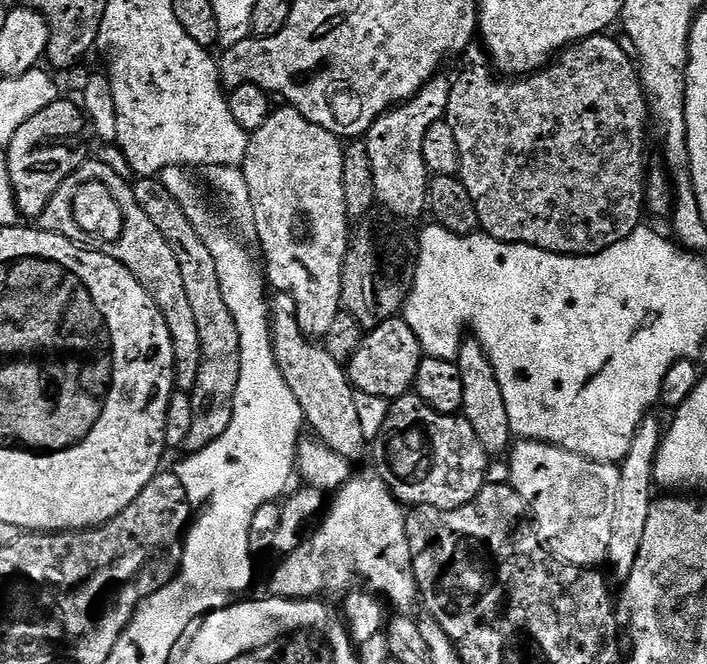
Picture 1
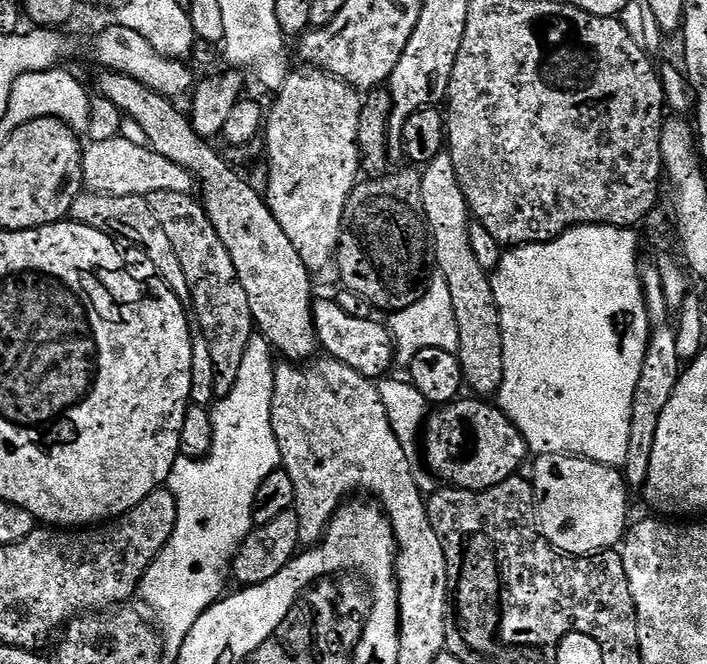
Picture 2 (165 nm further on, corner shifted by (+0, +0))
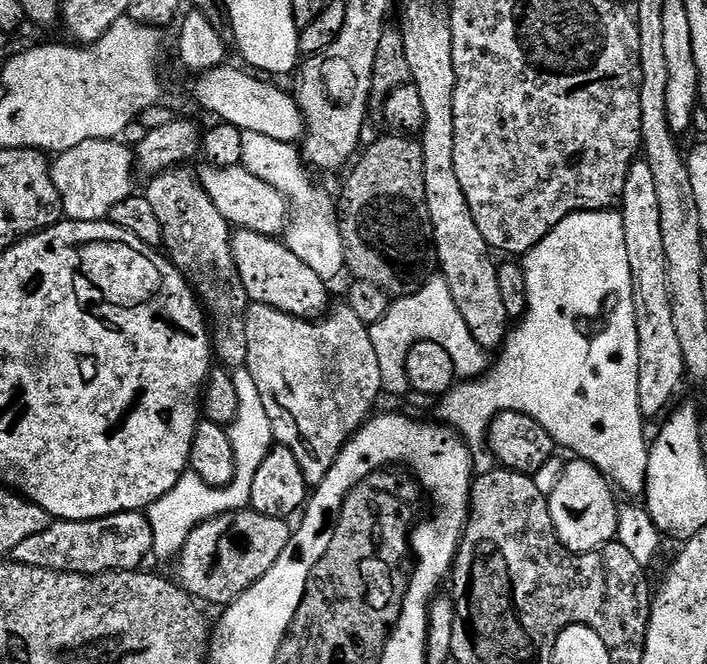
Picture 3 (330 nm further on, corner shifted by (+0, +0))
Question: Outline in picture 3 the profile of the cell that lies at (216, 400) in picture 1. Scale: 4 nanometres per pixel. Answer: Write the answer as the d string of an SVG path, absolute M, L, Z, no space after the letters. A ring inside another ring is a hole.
M169 170L161 172L159 176L151 177L147 181L146 195L154 214L158 217L158 222L162 222L163 247L166 249L168 259L188 280L188 284L196 293L206 313L212 337L213 357L223 367L235 370L247 365L250 354L250 342L246 342L246 318L250 301L246 294L246 286L242 286L242 278L238 274L238 266L232 253L234 232L228 220L222 218L218 206L214 206L214 202L210 200L210 194L206 194L199 179L193 173L191 176L190 173L184 171L188 170Z

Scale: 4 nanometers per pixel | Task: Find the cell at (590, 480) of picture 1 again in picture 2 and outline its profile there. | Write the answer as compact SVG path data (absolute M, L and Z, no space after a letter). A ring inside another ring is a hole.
M562 454L536 456L534 462L530 479L536 494L538 527L557 552L566 556L591 556L615 549L623 541L630 524L629 485L619 467Z

